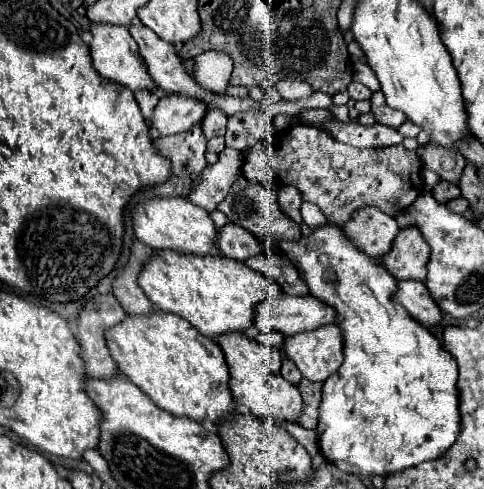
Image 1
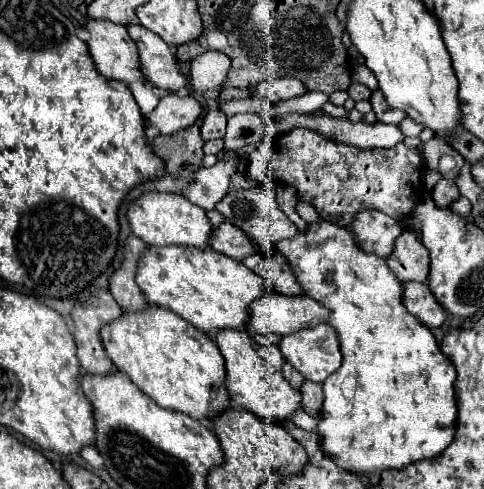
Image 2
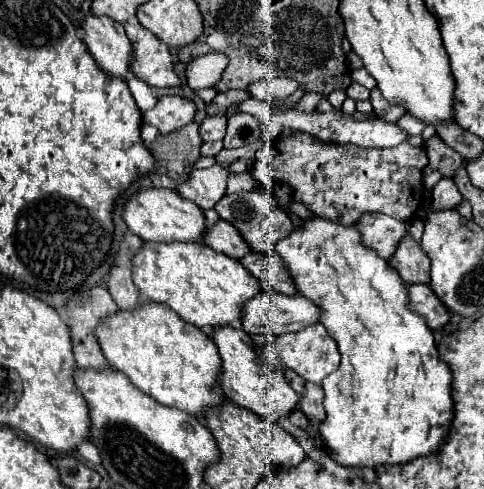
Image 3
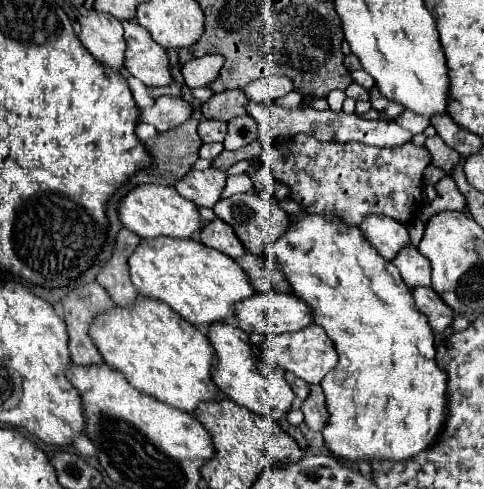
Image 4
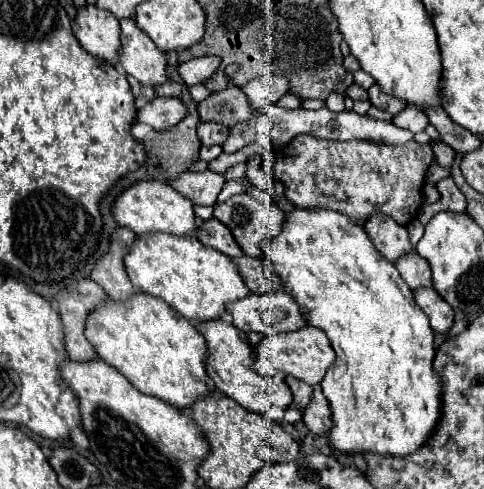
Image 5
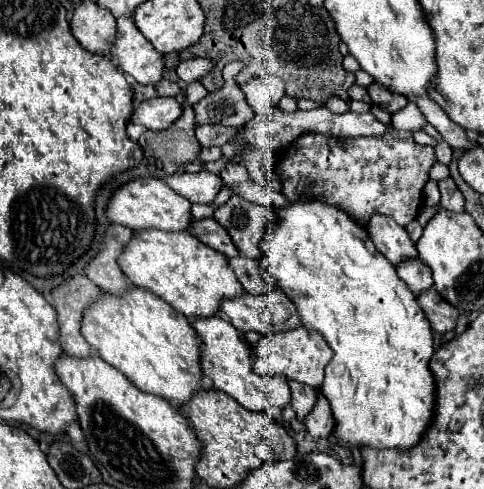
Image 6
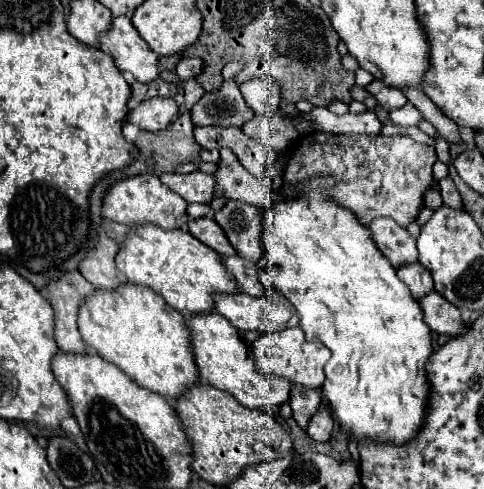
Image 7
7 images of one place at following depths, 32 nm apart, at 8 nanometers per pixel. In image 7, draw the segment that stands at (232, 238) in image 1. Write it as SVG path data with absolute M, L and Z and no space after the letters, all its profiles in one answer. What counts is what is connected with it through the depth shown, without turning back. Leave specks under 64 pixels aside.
M204 216L204 218L198 218L198 220L190 220L188 222L188 232L194 238L198 238L202 244L206 244L208 248L218 252L220 256L234 256L236 254L234 248L230 246L230 242L228 242L228 238L224 236L222 228L210 216Z

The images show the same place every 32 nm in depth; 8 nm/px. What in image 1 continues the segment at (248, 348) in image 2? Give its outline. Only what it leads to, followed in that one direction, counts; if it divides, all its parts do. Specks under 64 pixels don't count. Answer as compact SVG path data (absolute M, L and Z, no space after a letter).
M230 332L218 336L218 346L226 356L230 370L228 388L236 404L246 406L254 416L260 419L273 420L280 426L284 422L296 422L304 404L298 388L282 378L280 374L280 350L274 346L262 346L256 340L250 340L244 332Z

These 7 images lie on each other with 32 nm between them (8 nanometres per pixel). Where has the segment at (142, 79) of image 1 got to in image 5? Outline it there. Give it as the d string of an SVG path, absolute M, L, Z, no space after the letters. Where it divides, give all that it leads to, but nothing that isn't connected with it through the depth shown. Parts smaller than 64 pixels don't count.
M86 4L76 12L74 36L90 54L114 64L120 48L120 24L112 12Z

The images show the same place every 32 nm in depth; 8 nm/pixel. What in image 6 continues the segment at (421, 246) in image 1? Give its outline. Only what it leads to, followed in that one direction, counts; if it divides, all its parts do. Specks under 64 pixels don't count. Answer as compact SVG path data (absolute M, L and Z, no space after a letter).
M418 258L402 262L400 266L396 266L396 270L398 270L398 276L408 284L408 288L412 290L414 296L418 296L434 286L428 266L424 266L424 262L420 262Z

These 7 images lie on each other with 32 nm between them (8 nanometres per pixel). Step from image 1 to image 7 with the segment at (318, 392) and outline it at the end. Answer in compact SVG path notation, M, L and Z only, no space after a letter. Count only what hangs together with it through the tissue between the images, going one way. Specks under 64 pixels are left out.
M326 400L322 402L322 408L314 414L314 418L310 420L310 426L308 426L308 436L314 440L314 442L330 442L332 440L332 418L330 418L330 412L326 408Z

